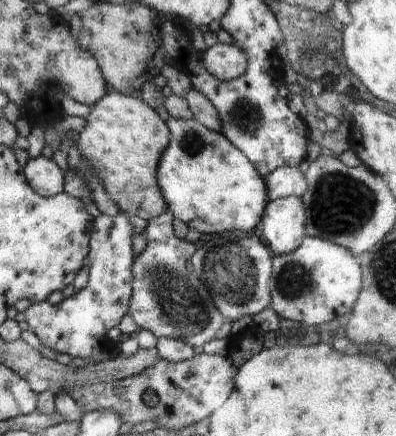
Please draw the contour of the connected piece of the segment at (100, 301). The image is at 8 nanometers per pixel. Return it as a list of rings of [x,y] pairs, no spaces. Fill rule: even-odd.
[[[120,211],[115,216],[102,214],[96,217],[90,237],[89,280],[86,287],[71,297],[64,298],[59,304],[52,305],[44,300],[31,304],[24,312],[29,330],[40,339],[42,346],[49,347],[57,353],[67,353],[72,358],[91,359],[95,363],[108,357],[109,349],[113,347],[110,340],[106,339],[108,329],[116,327],[120,319],[129,313],[130,295],[133,292],[133,275],[130,273],[130,267],[134,263],[134,253],[132,253],[130,239],[132,239],[132,225],[124,211]]]

